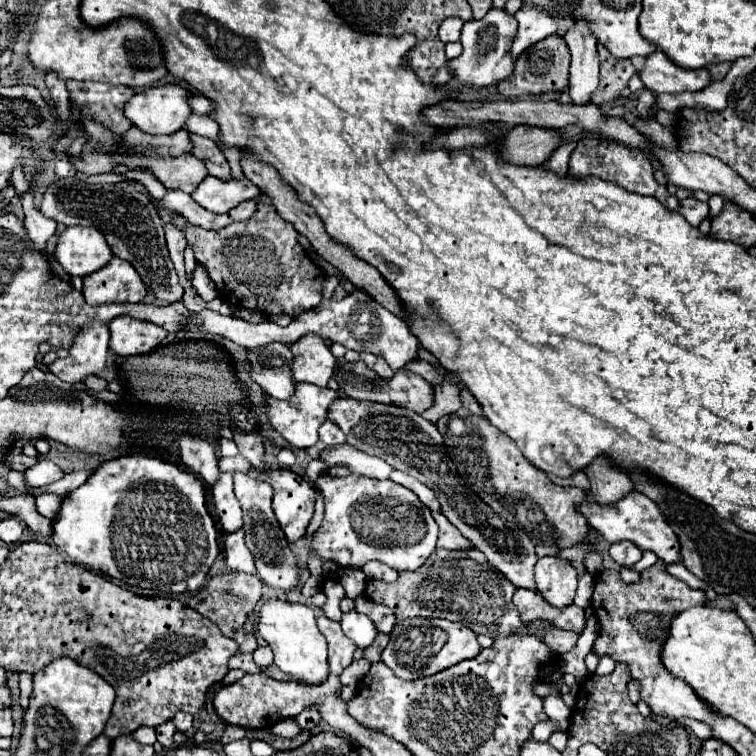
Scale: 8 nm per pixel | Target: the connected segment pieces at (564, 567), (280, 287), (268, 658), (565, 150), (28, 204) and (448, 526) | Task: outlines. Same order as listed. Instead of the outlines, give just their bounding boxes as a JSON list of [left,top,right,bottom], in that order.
[[535,556,577,608],[153,198,325,316],[253,646,273,668],[545,142,575,176],[21,190,57,252],[433,512,471,550]]

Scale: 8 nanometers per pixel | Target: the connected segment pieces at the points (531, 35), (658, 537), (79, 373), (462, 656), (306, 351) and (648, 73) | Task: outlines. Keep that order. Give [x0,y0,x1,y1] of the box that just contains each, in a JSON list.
[[511,6,557,58],[579,492,681,564],[49,322,109,384],[381,618,481,680],[291,334,335,386],[639,50,711,94]]

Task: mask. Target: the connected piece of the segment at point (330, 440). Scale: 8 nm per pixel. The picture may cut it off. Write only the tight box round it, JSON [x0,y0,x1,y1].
[319,422,345,446]

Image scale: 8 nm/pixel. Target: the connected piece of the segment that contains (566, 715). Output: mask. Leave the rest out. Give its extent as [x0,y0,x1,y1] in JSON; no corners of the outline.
[543,692,571,732]

